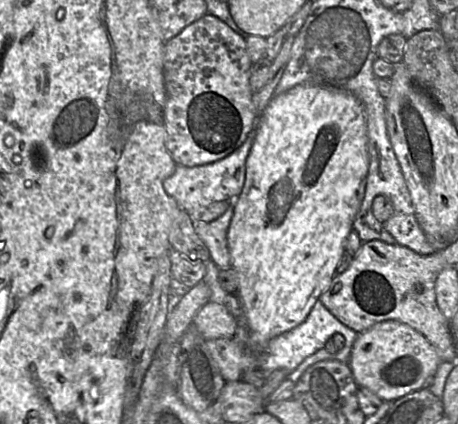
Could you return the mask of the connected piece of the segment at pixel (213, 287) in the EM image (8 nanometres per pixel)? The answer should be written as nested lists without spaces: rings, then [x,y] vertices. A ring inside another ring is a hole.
[[[209,259],[205,262],[206,274],[202,282],[210,288],[211,296],[209,301],[224,305],[234,316],[237,322],[236,333],[234,337],[241,341],[248,350],[254,354],[258,361],[258,368],[264,372],[273,372],[274,370],[284,370],[288,373],[294,371],[307,357],[313,355],[318,350],[325,347],[326,342],[336,333],[340,333],[345,338],[344,347],[337,353],[334,353],[334,360],[349,363],[352,346],[358,337],[358,333],[348,328],[337,320],[318,299],[313,305],[306,319],[293,329],[280,334],[268,342],[257,341],[247,325],[246,316],[238,295],[230,294],[222,289],[218,282],[220,269]]]

